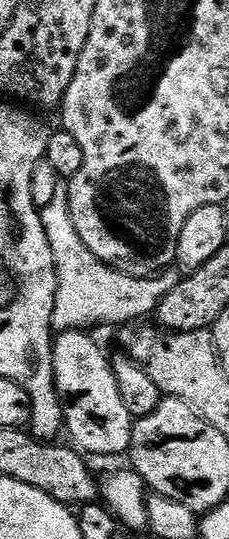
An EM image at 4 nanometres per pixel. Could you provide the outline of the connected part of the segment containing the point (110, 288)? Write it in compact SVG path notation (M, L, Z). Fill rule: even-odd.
M60 182L53 200L40 212L55 261L55 312L51 317L55 334L64 334L69 330L89 330L96 325L124 327L145 320L142 318L151 316L159 307L162 297L181 281L182 273L174 265L155 276L133 276L122 274L94 257L78 236L73 218L70 217L69 182Z

